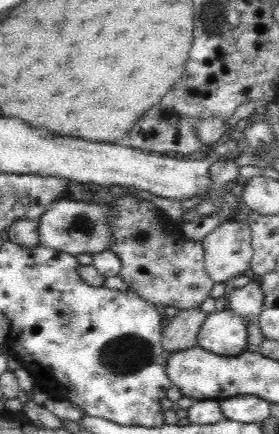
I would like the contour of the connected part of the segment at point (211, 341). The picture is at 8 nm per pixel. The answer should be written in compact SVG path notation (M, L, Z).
M230 309L207 314L196 336L205 351L233 357L246 351L248 327L241 316Z

